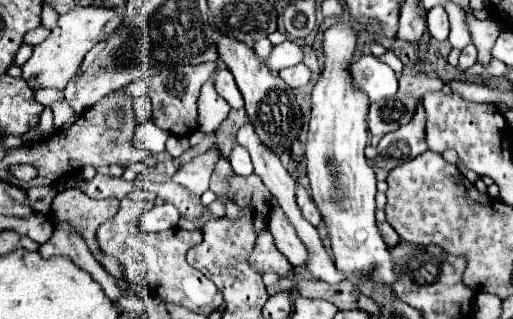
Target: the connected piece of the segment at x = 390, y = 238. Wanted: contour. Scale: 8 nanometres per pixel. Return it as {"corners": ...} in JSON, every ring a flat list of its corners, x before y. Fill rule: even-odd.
{"corners":[[385,221,385,223,377,223,377,227,381,229,381,237,383,237,383,241,389,245,389,247,397,247,397,243,401,243,401,239,399,239,399,235,395,233,395,229]]}

